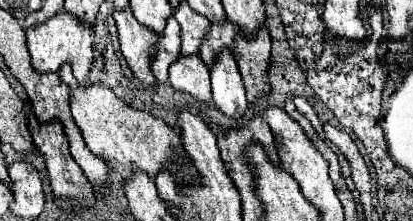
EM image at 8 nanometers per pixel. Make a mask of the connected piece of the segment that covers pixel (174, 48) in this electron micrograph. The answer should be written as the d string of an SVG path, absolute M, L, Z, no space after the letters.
M174 17L168 19L166 31L160 37L160 51L156 51L156 59L152 59L152 71L156 83L168 81L168 67L180 57L180 25Z

